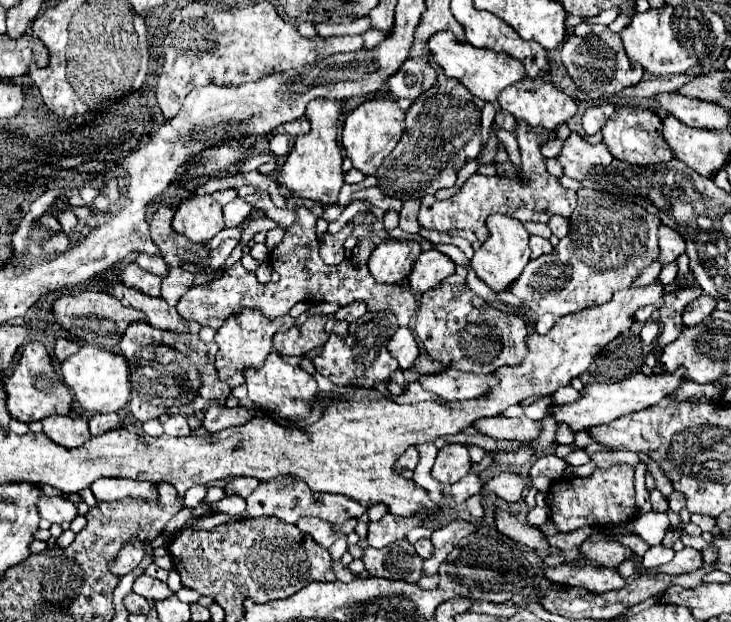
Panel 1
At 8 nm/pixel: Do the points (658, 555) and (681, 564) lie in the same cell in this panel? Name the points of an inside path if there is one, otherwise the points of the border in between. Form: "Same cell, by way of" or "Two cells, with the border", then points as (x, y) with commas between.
Two cells, with the border (641, 562), (646, 569), (657, 569), (658, 567), (663, 567), (665, 564), (671, 563), (671, 560), (673, 560), (674, 558), (675, 552)

